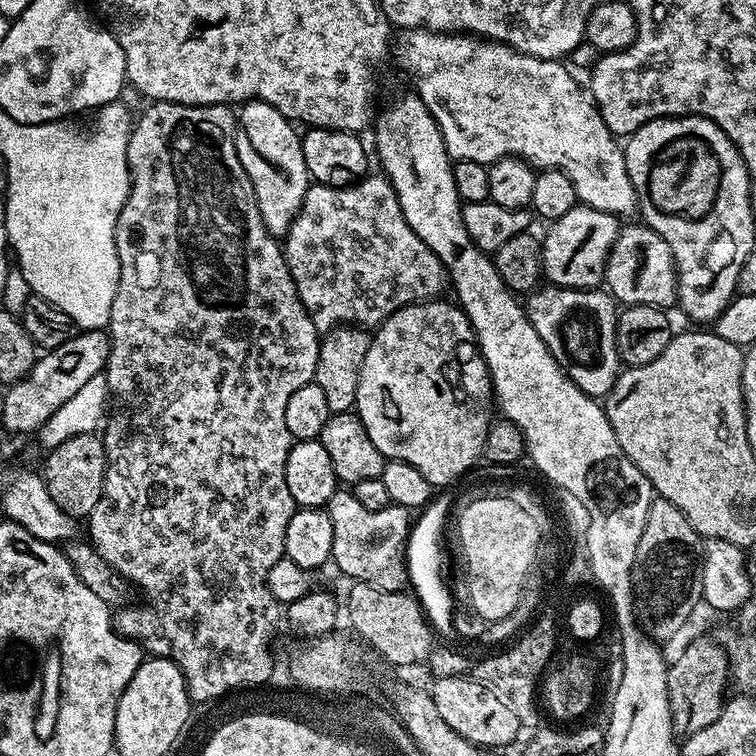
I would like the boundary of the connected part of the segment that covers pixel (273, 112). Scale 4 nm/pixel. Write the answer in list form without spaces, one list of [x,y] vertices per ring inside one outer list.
[[[251,99],[239,107],[236,114],[236,142],[239,161],[254,186],[255,201],[258,202],[258,212],[266,223],[266,228],[272,236],[282,238],[287,235],[293,219],[301,209],[305,200],[306,190],[311,187],[312,179],[306,170],[305,155],[302,154],[301,135],[294,130],[295,125],[287,120],[276,107],[261,100]]]

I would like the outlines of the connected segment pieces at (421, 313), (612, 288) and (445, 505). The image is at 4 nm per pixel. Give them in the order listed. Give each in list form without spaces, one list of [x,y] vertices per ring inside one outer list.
[[[429,298],[421,300],[419,304],[402,306],[394,314],[387,316],[375,329],[370,342],[370,350],[366,350],[364,375],[358,378],[358,394],[354,411],[360,417],[362,426],[366,426],[366,434],[370,434],[370,442],[378,446],[378,450],[384,457],[388,460],[410,462],[410,466],[416,467],[425,476],[426,482],[434,486],[452,486],[456,479],[459,481],[465,474],[471,473],[484,455],[486,434],[494,419],[494,397],[492,380],[488,377],[488,367],[484,359],[480,357],[476,347],[476,335],[472,332],[472,324],[464,313],[464,309],[452,302],[447,304],[444,298]]]
[[[643,222],[625,223],[616,234],[616,241],[604,267],[604,284],[613,300],[621,305],[641,304],[671,309],[677,303],[676,263],[670,246]]]
[[[448,488],[441,489],[438,493],[435,493],[432,499],[429,501],[427,507],[421,509],[421,512],[417,515],[418,520],[413,521],[408,534],[407,544],[407,564],[409,583],[411,584],[413,593],[415,594],[420,604],[423,606],[424,614],[428,619],[429,624],[433,628],[433,633],[440,639],[440,637],[446,639],[443,641],[448,642],[448,639],[455,637],[455,624],[454,614],[455,607],[452,606],[452,594],[448,586],[448,564],[450,562],[448,557],[448,550],[445,543],[442,544],[442,534],[444,532],[444,526],[450,512],[450,506],[454,502],[454,496],[451,493],[452,490]]]

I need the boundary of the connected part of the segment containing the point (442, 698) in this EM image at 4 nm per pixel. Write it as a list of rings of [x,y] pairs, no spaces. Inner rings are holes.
[[[471,675],[437,676],[432,680],[430,693],[442,720],[466,740],[477,746],[489,744],[492,748],[504,748],[522,732],[517,715],[505,707],[499,691],[483,679],[471,680]]]

